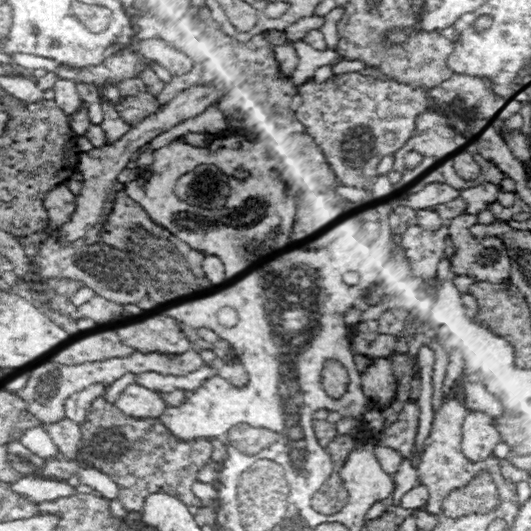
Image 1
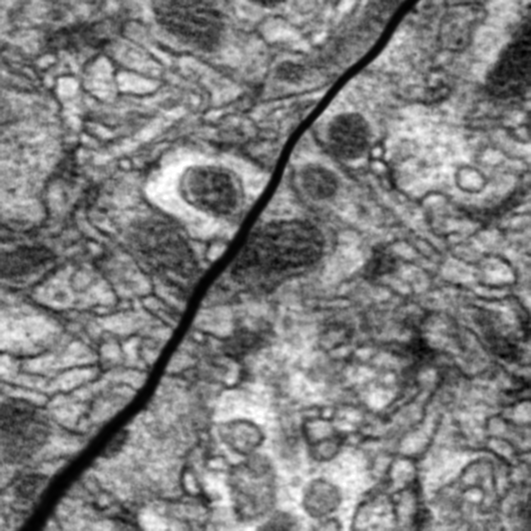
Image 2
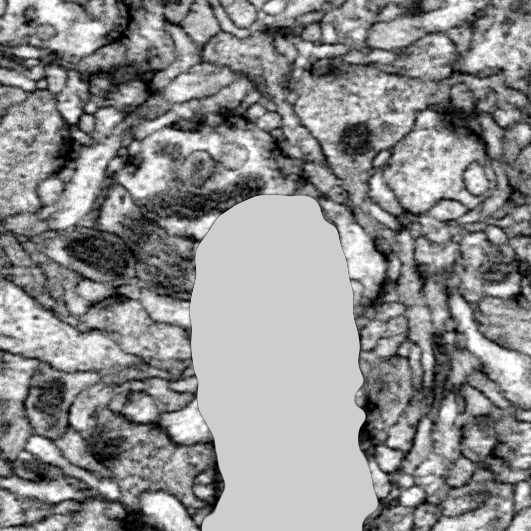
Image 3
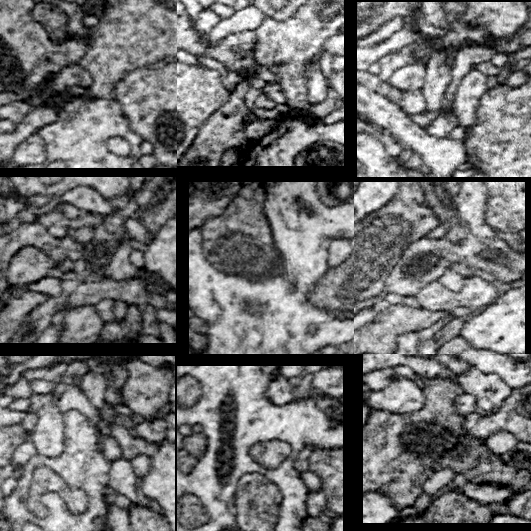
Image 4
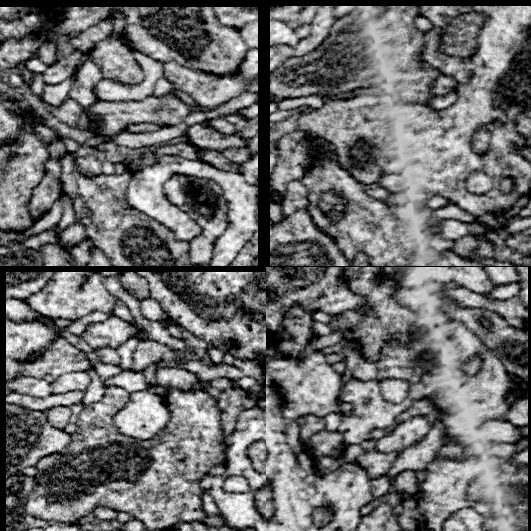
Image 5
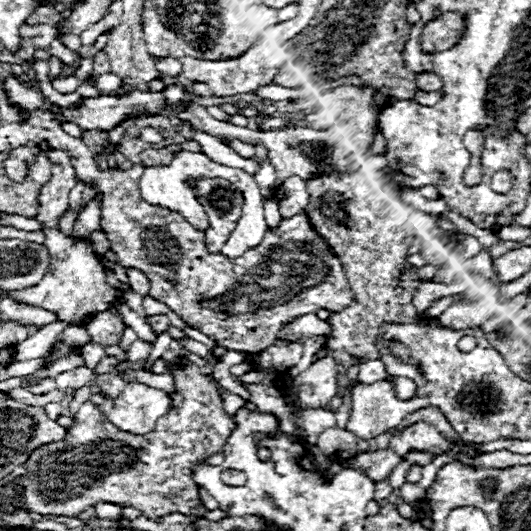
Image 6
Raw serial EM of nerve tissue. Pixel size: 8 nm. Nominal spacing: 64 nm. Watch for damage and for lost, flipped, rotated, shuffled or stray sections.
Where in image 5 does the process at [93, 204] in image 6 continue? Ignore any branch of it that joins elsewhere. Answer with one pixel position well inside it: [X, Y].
[76, 234]

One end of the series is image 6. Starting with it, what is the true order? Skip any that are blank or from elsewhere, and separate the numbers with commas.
6, 5, 2, 4, 1, 3

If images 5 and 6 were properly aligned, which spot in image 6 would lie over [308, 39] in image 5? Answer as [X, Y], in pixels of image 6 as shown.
[296, 21]

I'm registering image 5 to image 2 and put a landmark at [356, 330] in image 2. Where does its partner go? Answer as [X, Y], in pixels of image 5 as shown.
[362, 344]

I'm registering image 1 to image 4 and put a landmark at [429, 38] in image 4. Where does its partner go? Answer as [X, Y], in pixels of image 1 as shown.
[111, 47]

